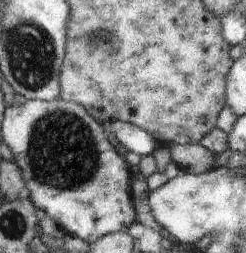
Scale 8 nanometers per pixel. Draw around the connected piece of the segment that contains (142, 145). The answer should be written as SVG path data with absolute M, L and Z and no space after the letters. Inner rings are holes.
M110 121L104 124L104 128L106 132L112 132L118 139L117 143L120 142L126 150L140 156L150 155L158 147L153 138L139 126L124 121Z

